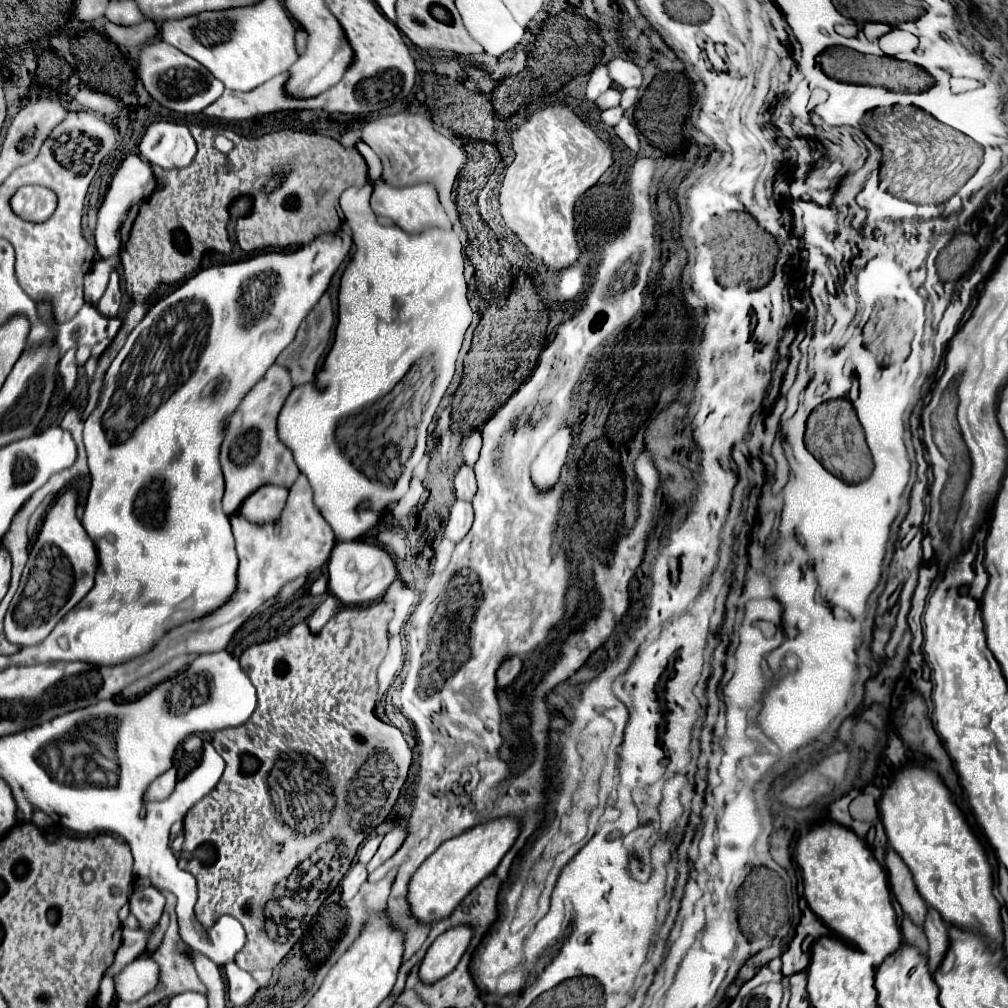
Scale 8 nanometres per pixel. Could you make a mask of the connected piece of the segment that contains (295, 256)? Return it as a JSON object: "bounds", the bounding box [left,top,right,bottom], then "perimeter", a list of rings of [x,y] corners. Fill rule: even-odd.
{"bounds":[12,233,352,665],"perimeter":[[[328,233],[328,235],[320,235],[320,237],[316,237],[312,243],[308,243],[308,245],[304,245],[304,247],[300,247],[298,251],[294,251],[294,253],[280,253],[280,251],[270,251],[270,253],[262,253],[262,255],[256,255],[256,257],[250,257],[250,259],[246,259],[246,261],[238,261],[238,263],[228,263],[228,265],[216,265],[216,267],[208,267],[208,269],[204,269],[204,271],[198,271],[194,277],[190,277],[186,283],[182,283],[174,293],[170,293],[168,297],[164,297],[164,299],[160,299],[152,309],[150,309],[150,313],[142,319],[142,323],[130,333],[130,337],[128,337],[128,341],[126,341],[126,345],[124,345],[124,349],[116,355],[116,359],[112,361],[112,365],[110,365],[110,369],[106,371],[106,377],[104,377],[104,387],[102,387],[102,393],[100,393],[100,399],[98,399],[98,407],[94,409],[94,413],[86,419],[86,423],[84,423],[84,445],[94,445],[94,483],[98,483],[98,485],[90,485],[90,493],[88,493],[88,501],[86,501],[86,509],[84,509],[84,529],[86,529],[86,533],[90,535],[90,539],[96,543],[96,549],[98,549],[98,571],[96,571],[96,585],[92,587],[92,591],[54,627],[54,631],[46,637],[46,641],[42,643],[42,645],[38,645],[38,647],[34,647],[34,657],[32,657],[32,651],[22,651],[22,653],[18,653],[18,655],[14,655],[12,659],[14,659],[14,663],[12,665],[24,665],[24,663],[46,663],[46,661],[86,661],[86,663],[92,663],[92,665],[120,665],[122,661],[130,661],[130,657],[140,657],[142,653],[148,653],[156,643],[158,643],[158,637],[162,637],[162,633],[168,633],[170,629],[172,629],[172,625],[180,625],[180,623],[186,623],[186,621],[194,621],[194,617],[204,617],[206,613],[214,613],[214,609],[218,609],[218,605],[226,605],[226,601],[230,601],[230,597],[234,595],[234,589],[236,589],[236,583],[238,583],[238,577],[236,577],[236,573],[238,573],[238,555],[236,555],[236,549],[234,549],[234,537],[232,537],[232,529],[230,529],[230,519],[222,513],[222,495],[224,495],[224,477],[222,477],[222,469],[220,469],[220,461],[218,461],[218,455],[220,455],[220,443],[222,443],[222,437],[224,437],[224,423],[226,423],[226,419],[228,419],[228,415],[238,407],[238,403],[242,401],[242,397],[264,377],[264,373],[268,371],[268,367],[276,361],[276,357],[292,343],[292,339],[294,339],[294,335],[296,335],[296,331],[298,331],[298,327],[300,327],[300,323],[302,323],[302,319],[310,313],[310,309],[318,303],[318,299],[322,297],[322,293],[328,289],[328,285],[330,285],[330,279],[332,279],[332,275],[336,273],[336,269],[340,267],[340,263],[346,259],[346,255],[350,253],[350,247],[352,247],[352,237],[348,235],[344,235],[344,239],[340,237],[340,235],[336,235],[336,233]],[[136,347],[144,347],[144,351],[158,351],[158,359],[154,357],[154,359],[148,359],[148,363],[146,365],[142,365],[142,367],[148,367],[148,369],[124,369],[124,363],[128,361],[128,355],[130,353],[134,353],[134,351],[138,351]]]}

